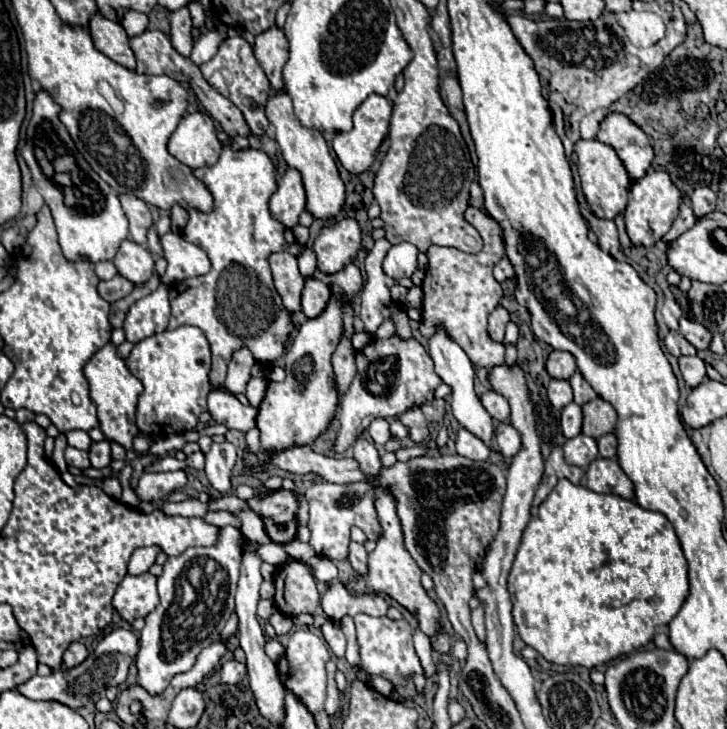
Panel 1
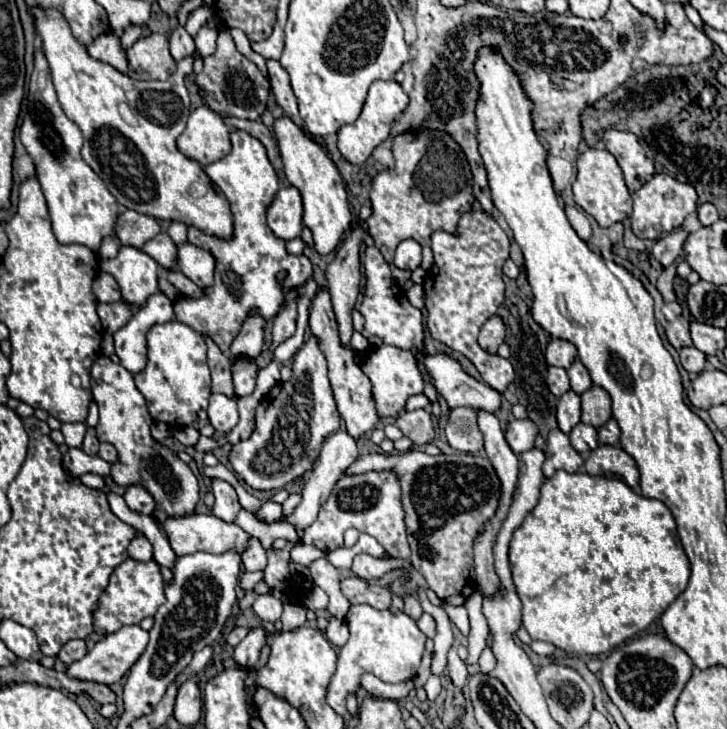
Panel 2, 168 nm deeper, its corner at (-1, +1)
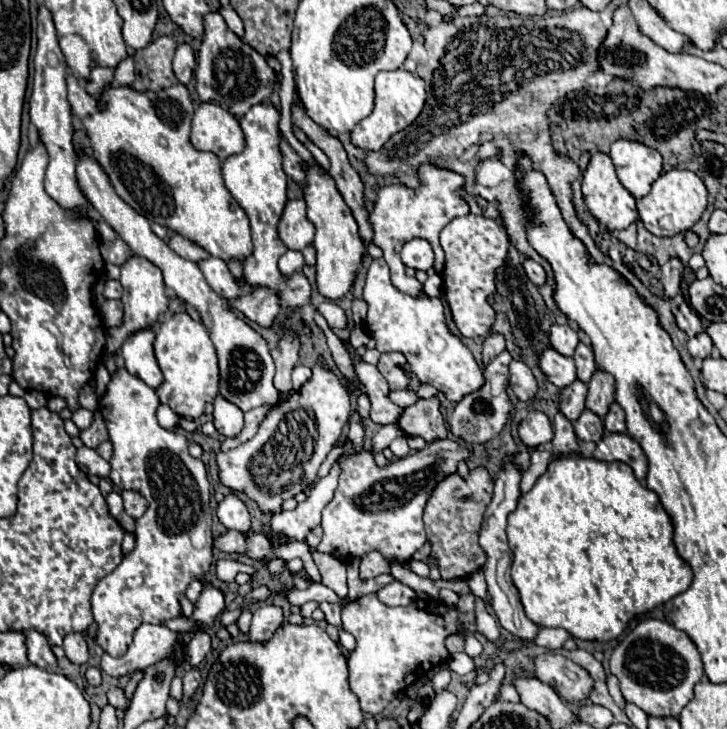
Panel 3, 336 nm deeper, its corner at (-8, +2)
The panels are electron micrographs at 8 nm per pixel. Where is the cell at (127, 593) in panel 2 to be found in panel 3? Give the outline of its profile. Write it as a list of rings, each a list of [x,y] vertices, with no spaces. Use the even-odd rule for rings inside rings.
[[[118,368],[118,370],[112,374],[110,384],[106,386],[106,394],[104,394],[104,408],[102,408],[102,404],[100,404],[100,412],[102,412],[102,416],[104,416],[104,420],[106,420],[106,428],[108,428],[108,434],[110,434],[110,442],[112,442],[112,446],[114,446],[114,456],[112,456],[112,460],[110,460],[110,466],[112,466],[110,480],[112,480],[120,490],[136,490],[136,492],[140,492],[140,494],[148,500],[148,504],[150,504],[148,510],[146,510],[146,514],[136,520],[136,548],[134,548],[128,556],[124,556],[122,562],[118,564],[118,568],[116,568],[112,574],[108,574],[106,578],[102,578],[102,580],[96,584],[94,592],[92,592],[92,600],[90,600],[90,602],[92,602],[92,614],[94,614],[94,622],[96,622],[96,626],[98,626],[98,630],[96,630],[96,642],[98,642],[106,652],[110,652],[112,656],[122,656],[122,654],[126,652],[126,648],[128,648],[130,642],[132,642],[132,634],[134,634],[134,630],[136,630],[140,624],[162,624],[164,620],[182,616],[178,598],[186,592],[186,586],[188,586],[188,582],[190,582],[192,578],[202,578],[202,576],[208,572],[210,562],[212,562],[212,530],[210,530],[212,516],[210,516],[210,504],[208,504],[210,482],[208,482],[208,476],[206,476],[206,468],[204,468],[202,460],[196,460],[196,458],[192,458],[192,456],[188,454],[188,440],[186,440],[182,434],[160,428],[160,424],[158,424],[158,420],[156,420],[156,410],[158,410],[158,406],[160,406],[160,400],[158,400],[158,396],[156,396],[154,388],[146,386],[138,376],[132,376],[126,368]]]

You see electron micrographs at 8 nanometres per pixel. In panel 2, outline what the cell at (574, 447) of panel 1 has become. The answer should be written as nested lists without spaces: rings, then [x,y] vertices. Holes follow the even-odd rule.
[[[583,423],[575,425],[575,429],[571,431],[569,437],[571,437],[571,445],[575,447],[575,451],[577,451],[583,459],[587,459],[589,453],[599,445],[599,443],[597,443],[597,431],[595,431],[591,425],[583,425]]]

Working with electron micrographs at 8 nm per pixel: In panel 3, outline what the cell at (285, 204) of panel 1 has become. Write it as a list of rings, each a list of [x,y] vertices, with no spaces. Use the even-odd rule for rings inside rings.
[[[302,198],[288,200],[278,224],[278,234],[280,240],[292,250],[302,250],[312,244],[314,226],[306,218],[306,202]]]

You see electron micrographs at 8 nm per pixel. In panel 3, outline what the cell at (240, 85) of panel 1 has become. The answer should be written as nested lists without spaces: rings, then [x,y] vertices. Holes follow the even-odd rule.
[[[218,12],[204,16],[206,34],[198,52],[196,92],[202,102],[214,102],[226,108],[232,116],[244,116],[252,106],[268,102],[274,88],[274,70],[248,44],[244,44],[224,22]]]

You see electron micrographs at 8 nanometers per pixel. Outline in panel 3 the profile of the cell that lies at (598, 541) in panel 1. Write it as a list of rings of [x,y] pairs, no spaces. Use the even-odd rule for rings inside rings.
[[[574,456],[574,458],[556,458],[550,462],[546,474],[538,478],[534,488],[526,494],[522,494],[518,508],[510,514],[508,520],[508,542],[510,550],[514,552],[512,560],[512,580],[520,592],[526,616],[542,626],[542,628],[564,628],[572,638],[580,640],[598,640],[598,642],[610,642],[616,640],[636,616],[652,612],[656,606],[666,604],[680,592],[684,592],[692,584],[692,568],[680,558],[676,546],[674,546],[674,524],[664,506],[660,504],[660,498],[656,492],[644,488],[636,478],[628,464],[622,462],[600,462],[594,458]]]

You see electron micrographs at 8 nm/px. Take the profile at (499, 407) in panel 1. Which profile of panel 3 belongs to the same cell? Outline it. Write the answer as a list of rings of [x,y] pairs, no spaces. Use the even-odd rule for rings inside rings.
[[[382,257],[374,259],[368,268],[363,299],[368,302],[366,330],[376,340],[376,350],[402,352],[412,368],[412,374],[416,374],[424,384],[438,388],[450,402],[458,402],[484,386],[484,374],[472,352],[458,336],[450,334],[444,324],[442,300],[430,296],[412,298],[400,292],[392,284],[389,268]]]

